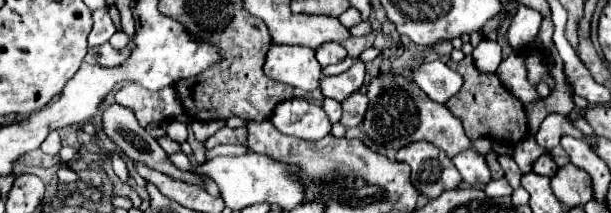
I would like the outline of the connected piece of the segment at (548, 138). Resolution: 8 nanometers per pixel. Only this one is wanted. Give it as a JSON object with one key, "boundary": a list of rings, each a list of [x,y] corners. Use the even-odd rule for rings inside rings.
{"boundary":[[[549,114],[543,120],[539,132],[535,134],[535,140],[539,146],[543,146],[547,152],[551,152],[557,146],[559,138],[564,134],[581,140],[584,139],[584,135],[573,126],[573,122],[567,116]]]}

